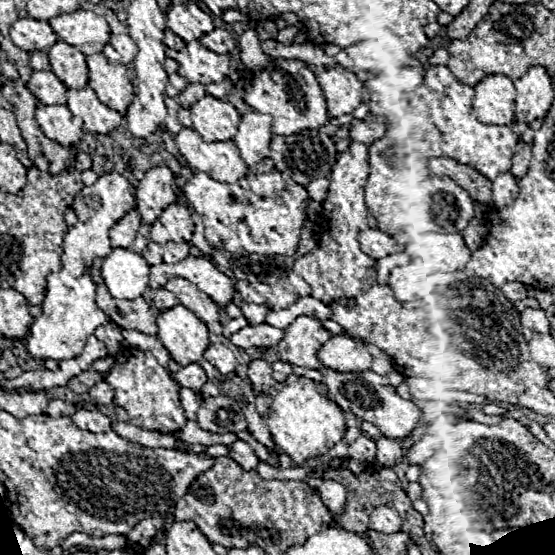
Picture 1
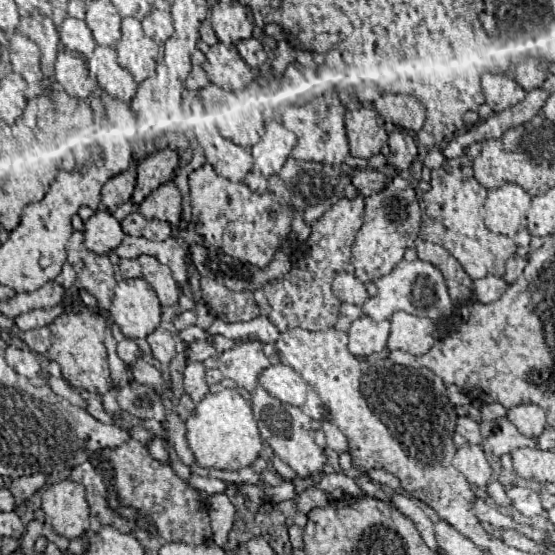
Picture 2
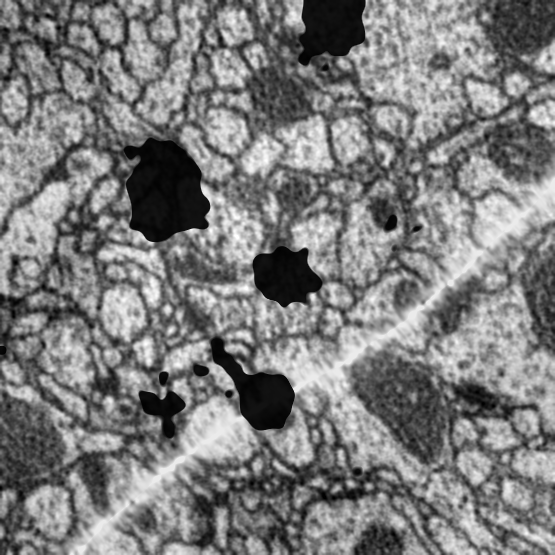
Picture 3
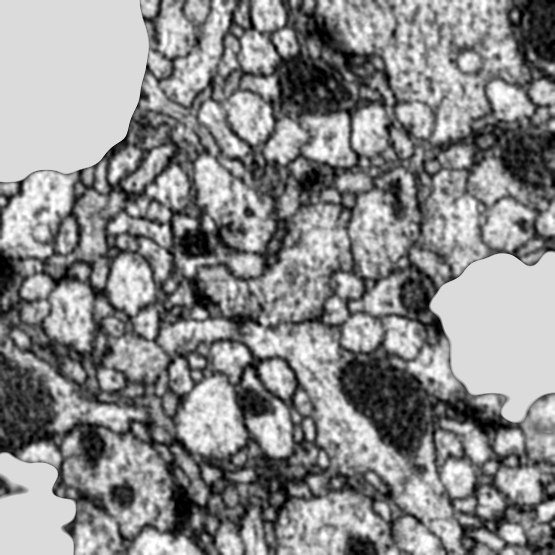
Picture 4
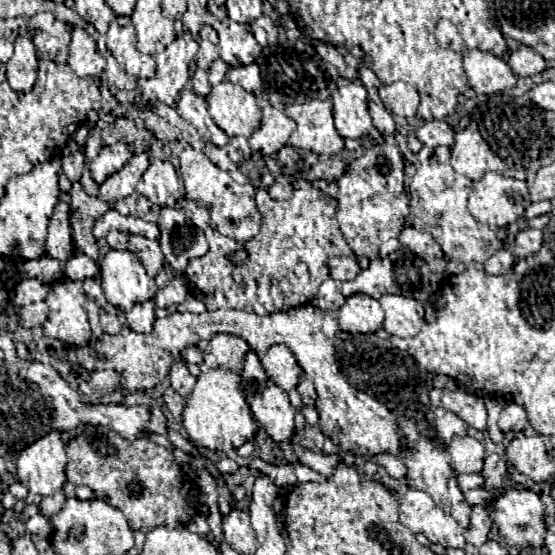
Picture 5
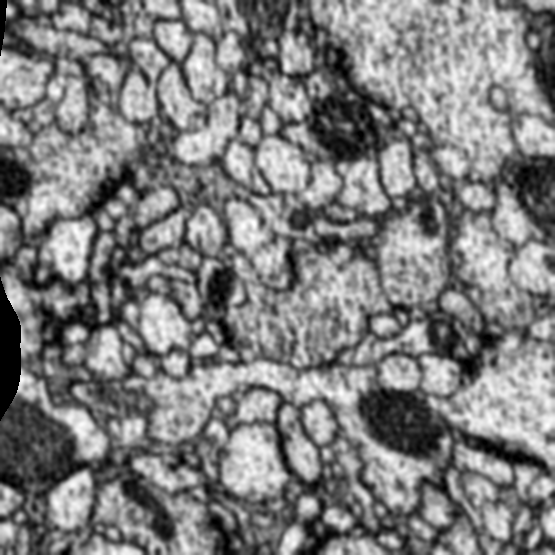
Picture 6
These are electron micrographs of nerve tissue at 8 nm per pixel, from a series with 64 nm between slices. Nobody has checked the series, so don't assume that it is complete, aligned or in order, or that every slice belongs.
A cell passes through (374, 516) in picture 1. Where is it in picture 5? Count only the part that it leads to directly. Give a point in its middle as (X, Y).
(239, 532)

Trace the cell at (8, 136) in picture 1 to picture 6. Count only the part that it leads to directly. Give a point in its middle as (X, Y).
(107, 74)

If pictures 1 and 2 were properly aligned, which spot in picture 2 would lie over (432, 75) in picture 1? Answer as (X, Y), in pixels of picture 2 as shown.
(456, 163)

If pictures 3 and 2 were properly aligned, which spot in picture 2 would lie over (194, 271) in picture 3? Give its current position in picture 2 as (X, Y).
(209, 264)

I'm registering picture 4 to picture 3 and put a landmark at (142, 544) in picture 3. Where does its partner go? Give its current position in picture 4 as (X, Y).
(116, 526)

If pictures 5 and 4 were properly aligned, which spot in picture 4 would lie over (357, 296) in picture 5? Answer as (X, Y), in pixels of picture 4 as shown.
(363, 315)

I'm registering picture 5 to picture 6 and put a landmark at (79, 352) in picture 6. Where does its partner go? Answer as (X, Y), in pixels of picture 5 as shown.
(43, 310)

